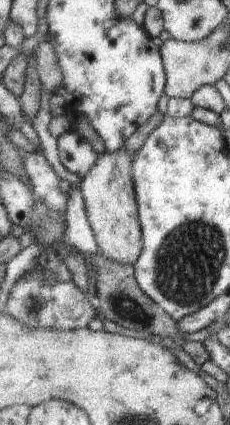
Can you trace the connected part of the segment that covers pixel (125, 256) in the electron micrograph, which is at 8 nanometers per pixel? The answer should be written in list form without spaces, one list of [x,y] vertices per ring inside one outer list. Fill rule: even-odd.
[[[124,147],[118,152],[103,153],[92,173],[84,177],[80,187],[100,252],[105,258],[135,266],[144,253],[144,228],[134,182],[134,155]]]

